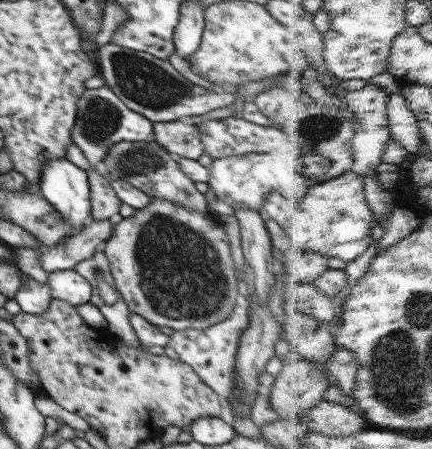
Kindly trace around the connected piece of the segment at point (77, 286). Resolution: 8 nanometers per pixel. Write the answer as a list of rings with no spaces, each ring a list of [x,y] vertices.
[[[76,269],[48,272],[47,284],[53,299],[60,299],[73,306],[88,303],[94,289],[83,273]]]

